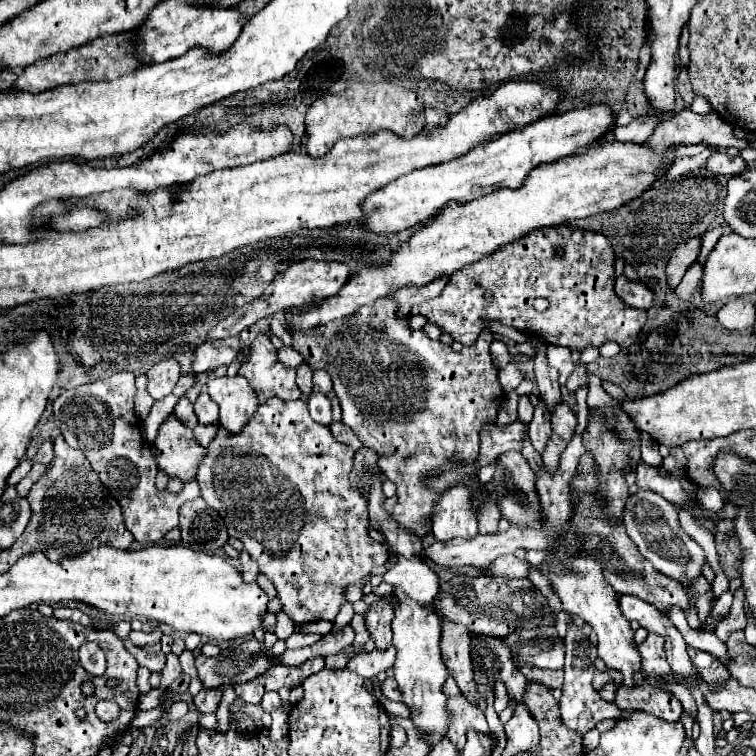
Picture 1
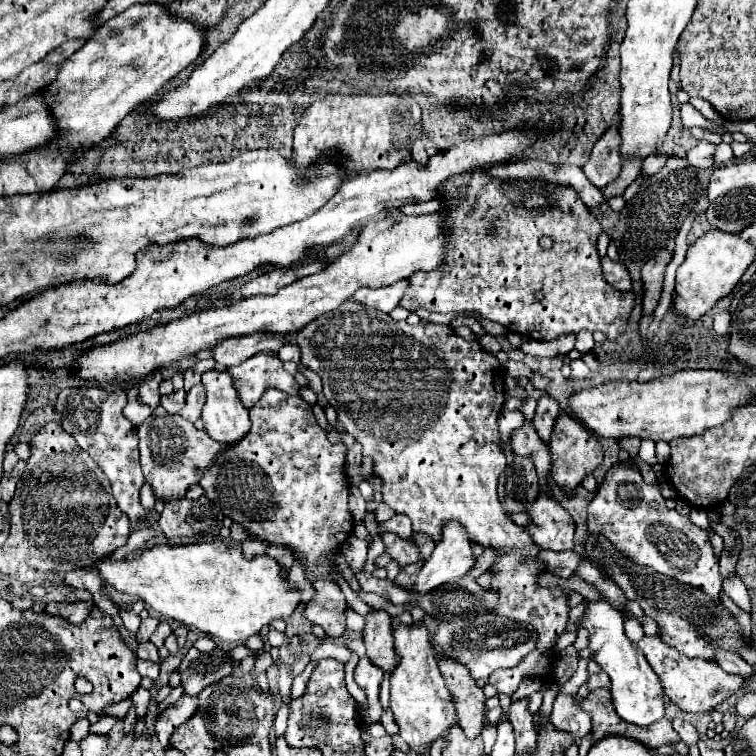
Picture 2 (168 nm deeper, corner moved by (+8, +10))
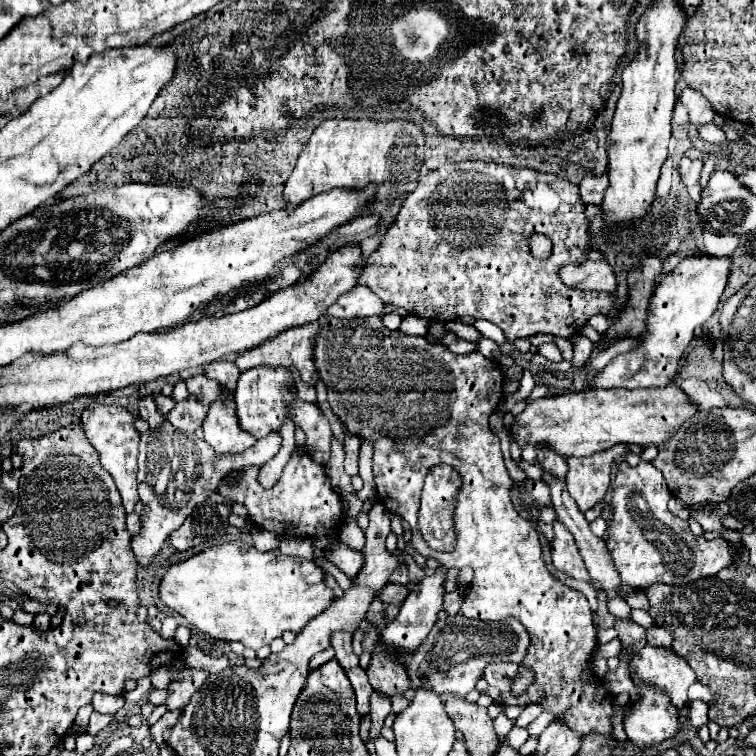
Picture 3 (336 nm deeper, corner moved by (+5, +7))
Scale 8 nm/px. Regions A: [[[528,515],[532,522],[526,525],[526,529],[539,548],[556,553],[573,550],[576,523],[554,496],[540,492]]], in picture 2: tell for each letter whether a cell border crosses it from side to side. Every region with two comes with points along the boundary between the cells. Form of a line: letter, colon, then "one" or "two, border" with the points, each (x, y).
A: one

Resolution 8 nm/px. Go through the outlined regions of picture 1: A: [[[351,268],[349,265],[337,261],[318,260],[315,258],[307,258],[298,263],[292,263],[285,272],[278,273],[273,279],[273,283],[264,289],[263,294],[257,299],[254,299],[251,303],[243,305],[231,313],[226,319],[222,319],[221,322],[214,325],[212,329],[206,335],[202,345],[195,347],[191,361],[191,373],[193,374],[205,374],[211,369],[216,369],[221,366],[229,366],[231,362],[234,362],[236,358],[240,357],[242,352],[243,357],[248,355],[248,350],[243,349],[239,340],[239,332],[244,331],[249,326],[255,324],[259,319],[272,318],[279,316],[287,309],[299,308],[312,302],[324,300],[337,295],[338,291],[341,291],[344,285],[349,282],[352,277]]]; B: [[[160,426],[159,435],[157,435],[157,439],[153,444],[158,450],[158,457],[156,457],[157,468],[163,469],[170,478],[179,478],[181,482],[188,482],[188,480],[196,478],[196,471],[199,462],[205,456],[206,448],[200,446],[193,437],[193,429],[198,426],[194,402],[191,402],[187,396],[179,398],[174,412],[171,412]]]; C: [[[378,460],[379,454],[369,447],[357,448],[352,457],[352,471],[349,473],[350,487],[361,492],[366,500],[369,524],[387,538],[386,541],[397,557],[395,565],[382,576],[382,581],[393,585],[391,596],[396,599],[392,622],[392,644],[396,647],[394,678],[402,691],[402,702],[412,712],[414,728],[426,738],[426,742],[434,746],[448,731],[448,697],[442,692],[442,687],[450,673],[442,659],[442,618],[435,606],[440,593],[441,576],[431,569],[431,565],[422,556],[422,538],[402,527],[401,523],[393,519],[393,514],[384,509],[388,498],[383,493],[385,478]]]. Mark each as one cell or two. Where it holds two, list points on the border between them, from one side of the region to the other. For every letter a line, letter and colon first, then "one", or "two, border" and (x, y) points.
A: two, border (237, 336), (222, 338), (207, 339)
B: two, border (174, 412), (182, 422), (192, 430)
C: one

